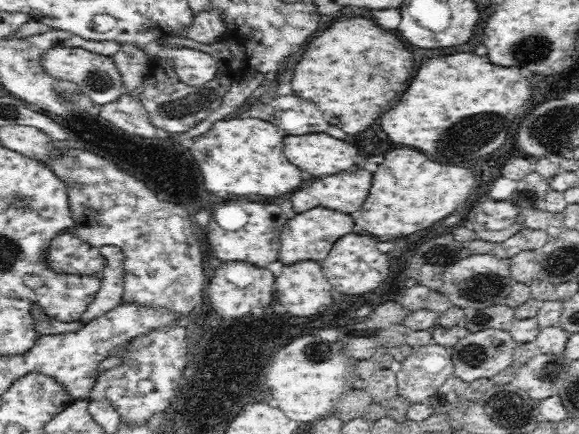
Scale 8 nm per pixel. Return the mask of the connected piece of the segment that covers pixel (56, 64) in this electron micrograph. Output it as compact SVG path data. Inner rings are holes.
M54 46L41 54L39 58L44 72L58 80L68 80L77 84L85 96L95 104L114 102L124 93L123 80L113 59L82 47Z

